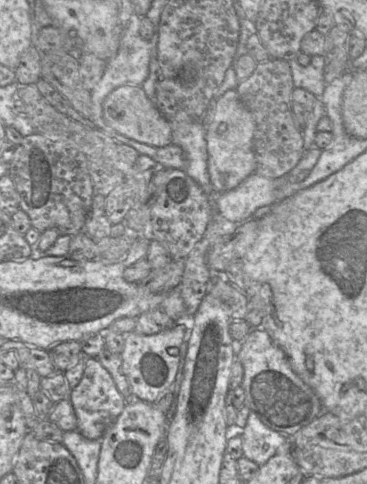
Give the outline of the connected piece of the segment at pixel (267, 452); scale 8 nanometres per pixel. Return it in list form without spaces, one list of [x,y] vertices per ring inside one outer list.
[[[250,411],[242,438],[243,457],[258,466],[275,455],[278,448],[288,442],[288,437],[265,426],[256,413]]]

